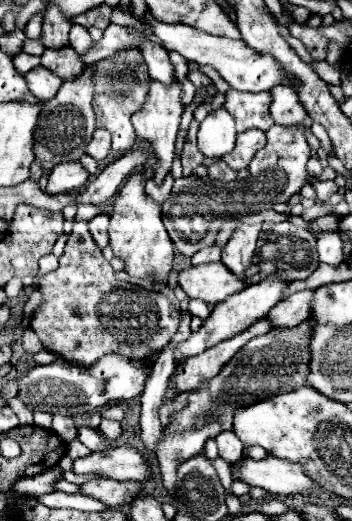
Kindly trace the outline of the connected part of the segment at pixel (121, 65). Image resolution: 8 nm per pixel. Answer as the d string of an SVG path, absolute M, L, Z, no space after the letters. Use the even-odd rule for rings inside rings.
M122 48L116 56L108 60L96 62L92 72L94 86L94 112L96 112L96 128L106 128L112 134L112 150L128 152L136 144L136 134L130 122L132 112L138 112L144 106L148 94L148 66L140 56L140 48Z

